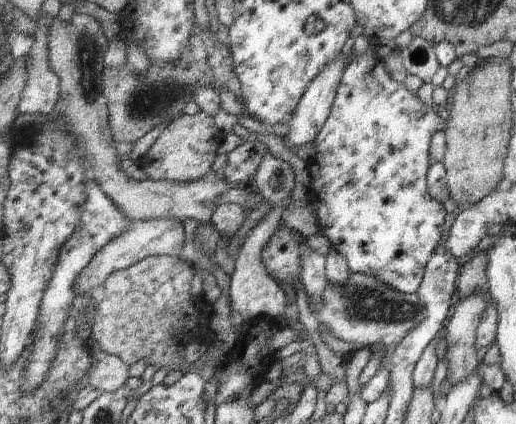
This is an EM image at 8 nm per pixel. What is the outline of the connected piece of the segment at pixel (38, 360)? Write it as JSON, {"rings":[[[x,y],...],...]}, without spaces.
{"rings":[[[90,179],[87,185],[87,201],[85,211],[83,212],[82,225],[78,227],[71,239],[63,246],[63,252],[60,253],[60,263],[56,267],[56,273],[51,284],[44,292],[43,304],[40,308],[39,321],[36,327],[34,337],[32,338],[32,359],[31,364],[28,365],[28,373],[24,379],[24,390],[27,393],[32,393],[34,389],[38,389],[46,377],[52,365],[52,361],[56,359],[58,353],[58,345],[60,339],[64,335],[64,325],[70,313],[70,307],[74,303],[77,295],[75,292],[76,279],[80,277],[80,273],[88,267],[93,257],[104,249],[108,243],[111,243],[116,237],[125,233],[132,223],[132,219],[128,218],[115,202],[100,188],[98,182]]]}

